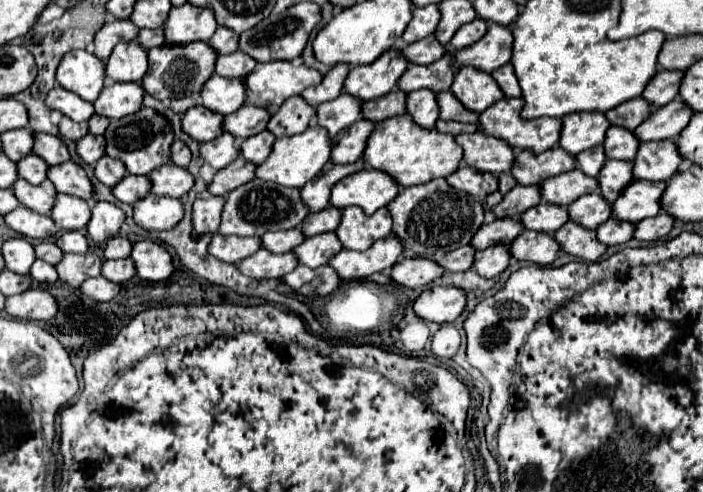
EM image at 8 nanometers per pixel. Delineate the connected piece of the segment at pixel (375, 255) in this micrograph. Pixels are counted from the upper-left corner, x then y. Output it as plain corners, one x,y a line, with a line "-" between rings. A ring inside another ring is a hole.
391,234
387,238
377,240
365,252
341,250
339,254
335,254
335,258
331,258
329,264
339,272
341,280
361,280
375,272
383,272
385,268
395,266
401,254
403,254
403,246

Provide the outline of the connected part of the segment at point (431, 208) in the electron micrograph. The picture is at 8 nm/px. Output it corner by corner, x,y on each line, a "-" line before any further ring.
435,178
421,186
405,188
393,202
387,204
393,216
393,234
415,256
439,260
449,250
461,248
471,242
483,224
483,204
449,186
445,178

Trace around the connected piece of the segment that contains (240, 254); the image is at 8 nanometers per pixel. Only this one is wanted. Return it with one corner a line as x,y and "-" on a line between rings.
213,234
213,240
209,244
209,252
231,264
239,264
243,258
249,258
261,248
261,238
237,238
237,236
223,236
223,234

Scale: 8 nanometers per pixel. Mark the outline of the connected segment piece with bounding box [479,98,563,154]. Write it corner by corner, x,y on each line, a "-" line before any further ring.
501,98
493,106
489,106
485,112
481,112
479,120
481,120
483,132
489,134
489,136
507,140
513,148
533,150
535,154
545,152
545,150
549,150
549,148
559,144
559,136
561,136
561,128
563,128
561,120
557,120
557,118
525,120
525,118
521,118
521,110
523,110
523,100
521,98

